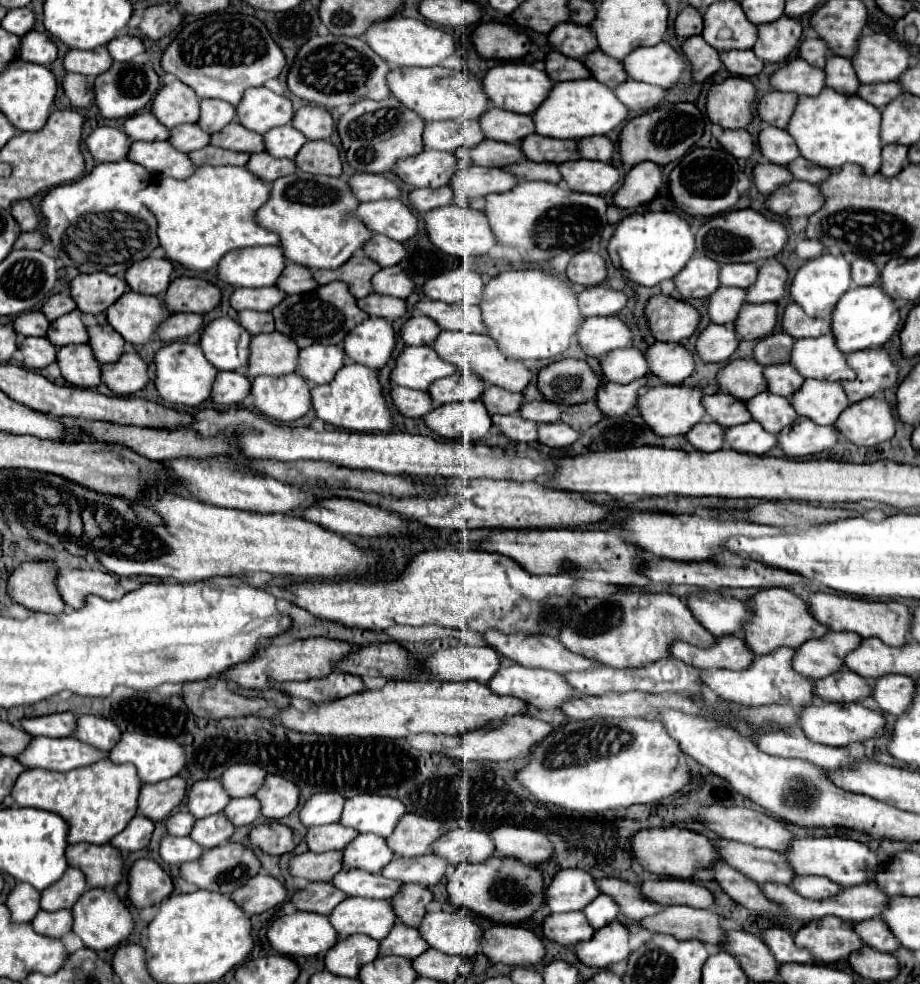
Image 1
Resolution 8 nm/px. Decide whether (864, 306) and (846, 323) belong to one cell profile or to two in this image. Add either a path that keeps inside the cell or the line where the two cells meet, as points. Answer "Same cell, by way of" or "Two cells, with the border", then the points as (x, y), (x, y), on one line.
Same cell, by way of (857, 318)

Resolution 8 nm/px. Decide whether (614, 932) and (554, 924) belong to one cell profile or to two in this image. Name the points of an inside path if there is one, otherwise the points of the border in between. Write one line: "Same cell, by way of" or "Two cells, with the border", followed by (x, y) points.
Two cells, with the border (573, 947), (577, 945), (577, 943), (587, 942), (595, 934), (596, 930)

